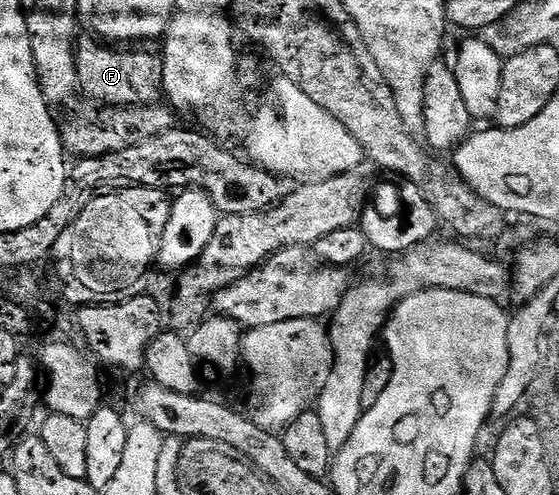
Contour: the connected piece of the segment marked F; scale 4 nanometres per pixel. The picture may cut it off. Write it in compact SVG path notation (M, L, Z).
M86 37L87 39L80 38L78 40L75 56L77 57L77 75L79 77L79 89L80 92L85 96L88 95L88 100L94 101L99 105L106 105L109 107L148 107L149 105L153 105L154 103L160 102L164 98L163 93L163 60L160 58L158 54L155 55L151 51L131 51L135 49L120 49L115 45L108 45L106 42L100 41L95 37Z

